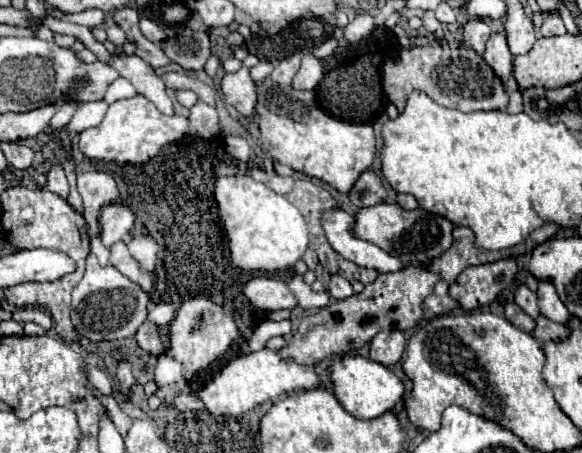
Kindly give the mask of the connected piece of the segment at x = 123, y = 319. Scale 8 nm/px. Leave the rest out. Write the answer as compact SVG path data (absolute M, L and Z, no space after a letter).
M94 254L86 260L86 274L72 290L72 324L80 336L90 342L110 342L134 336L138 326L146 320L146 306L150 298L140 286L122 276L114 266L102 268Z

